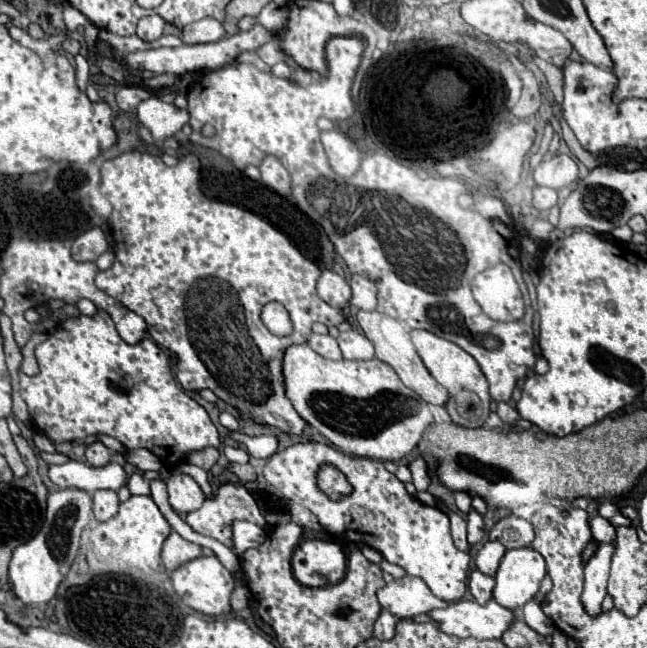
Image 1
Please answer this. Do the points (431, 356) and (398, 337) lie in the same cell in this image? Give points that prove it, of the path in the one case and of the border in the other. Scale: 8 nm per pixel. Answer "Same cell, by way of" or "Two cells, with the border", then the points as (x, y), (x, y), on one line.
Two cells, with the border (411, 333), (411, 339), (416, 347), (418, 356), (420, 356), (426, 368), (428, 368), (430, 374), (448, 391), (449, 400), (445, 407)

